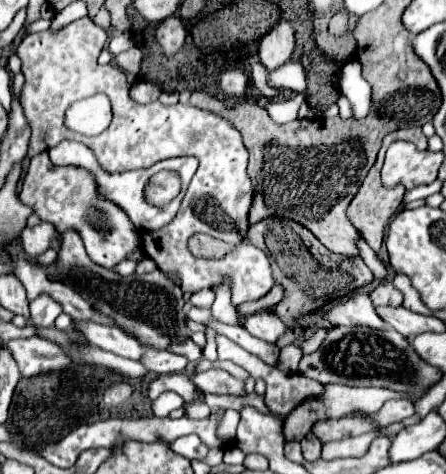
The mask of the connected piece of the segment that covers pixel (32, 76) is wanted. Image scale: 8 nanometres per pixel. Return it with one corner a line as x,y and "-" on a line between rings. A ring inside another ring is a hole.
89,16
79,18
75,22
71,22
67,28
59,30
59,32
37,32
37,34
29,34
29,38
23,38
21,44
17,46
17,56
23,62
23,76
25,76
25,86
23,86
23,100
21,106
25,110
25,116
29,120
29,126
33,130
31,136
31,144
29,144
29,156
43,152
51,146
55,146
57,142
65,140
65,138
73,138
83,142
85,146
89,146
99,162
99,166
105,172
125,172
125,170
135,170
135,168
149,168
159,160
165,158
175,158
175,156
195,156
199,160
199,168
189,184
189,192
185,194
185,200
181,204
181,210
177,212
175,220
161,228
159,232
153,234
145,234
145,238
151,240
151,246
145,244
145,254
165,272
165,274
177,274
181,280
181,290
183,292
197,292
201,288
213,288
219,280
219,276
227,274
233,280
233,304
241,306
243,302
251,302
251,300
259,300
263,298
273,286
273,270
271,270
271,262
267,258
267,254
261,248
241,248
241,244
247,238
247,230
249,230
249,210
255,198
255,188
253,182
247,174
247,148
243,146
241,134
239,130
233,128
233,124
209,110
201,110
195,108
191,104
175,104
175,106
163,106
159,102
153,104
137,104
131,98
131,82
127,80
125,72
119,70
119,66
99,66
95,62
95,52
101,52
105,48
107,42
107,32
101,27
93,24
-
97,92
103,92
109,96
111,100
111,108
113,108
113,120
111,126
101,132
95,138
83,136
83,134
71,134
71,130
65,128
65,110
77,102
79,98
87,98
93,96
-
193,234
209,234
213,238
219,238
223,242
229,242
237,248
233,248
233,252
225,254
219,260
211,260
211,258
197,258
191,254
191,250
187,248
187,242

